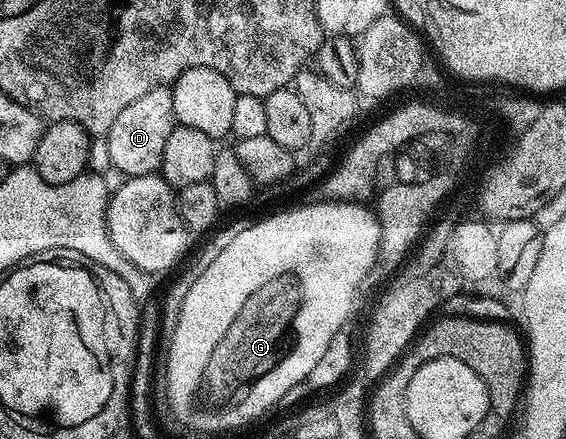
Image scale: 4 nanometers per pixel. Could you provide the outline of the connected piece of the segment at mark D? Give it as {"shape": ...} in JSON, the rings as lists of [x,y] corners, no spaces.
{"shape":[[[165,86],[153,88],[145,92],[145,96],[133,100],[133,104],[128,104],[117,120],[113,120],[113,128],[105,135],[107,158],[127,178],[154,174],[165,152],[165,140],[169,140],[169,132],[173,132],[176,125],[170,89]]]}

